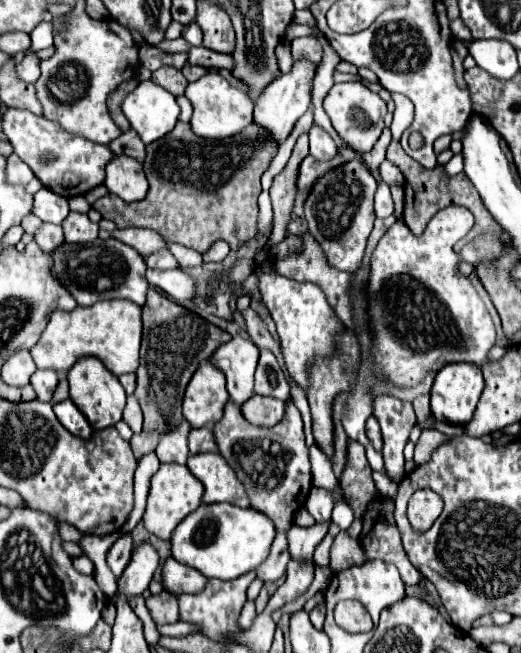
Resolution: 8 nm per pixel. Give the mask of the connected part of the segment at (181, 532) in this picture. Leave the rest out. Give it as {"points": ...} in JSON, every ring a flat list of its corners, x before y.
{"points":[[202,504,196,512,190,512,184,522,178,524,176,534,172,534,172,556,202,572,206,578,218,578,218,580,232,580,238,578,250,570,256,570,266,558,268,548,276,536,276,528,272,520,268,520,264,514,252,510,252,508,236,508,232,504]]}

